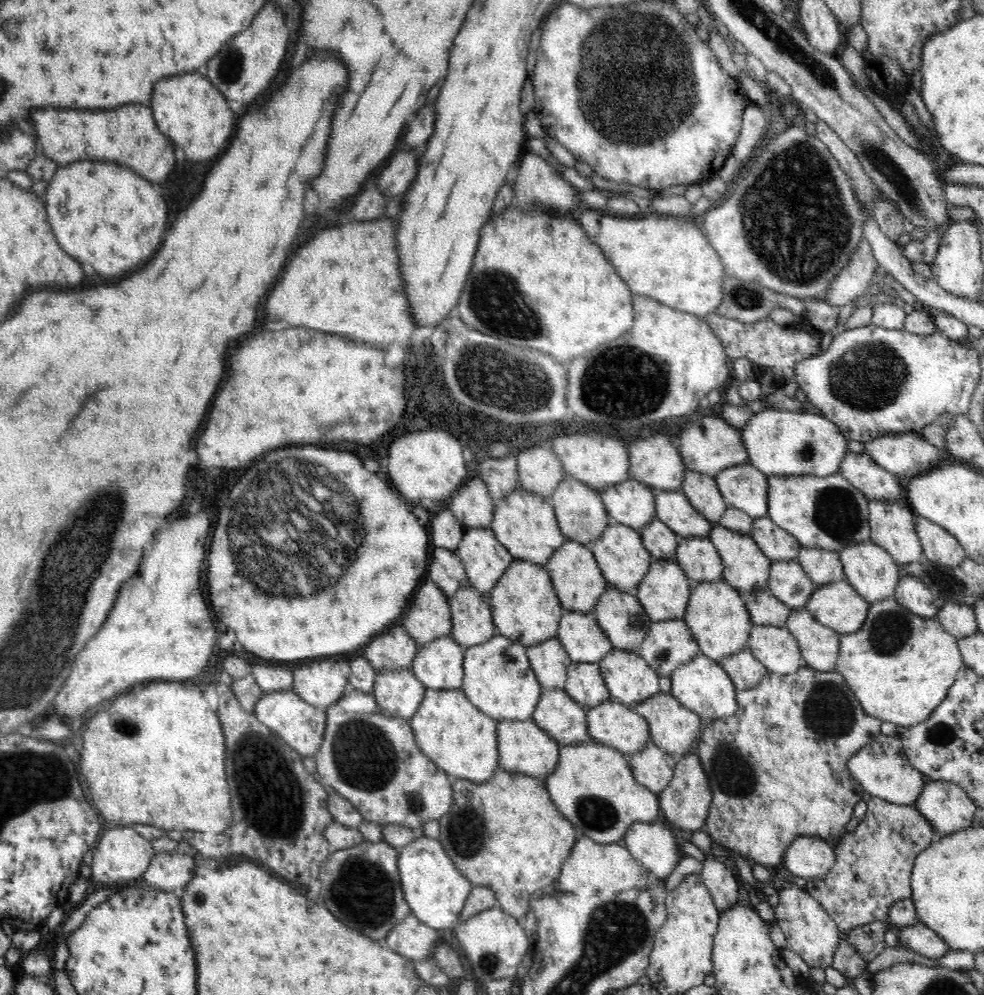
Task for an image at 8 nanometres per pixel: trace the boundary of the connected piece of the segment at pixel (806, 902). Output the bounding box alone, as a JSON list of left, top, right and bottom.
[773,882,840,969]

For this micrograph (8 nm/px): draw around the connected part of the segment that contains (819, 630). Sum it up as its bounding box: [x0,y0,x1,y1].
[786,607,840,673]

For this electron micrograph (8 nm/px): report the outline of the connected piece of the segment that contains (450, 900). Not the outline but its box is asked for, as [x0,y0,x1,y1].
[397,835,473,932]

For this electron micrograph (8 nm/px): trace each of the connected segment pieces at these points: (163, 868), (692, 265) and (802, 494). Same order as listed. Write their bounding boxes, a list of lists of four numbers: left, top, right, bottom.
[[142,852,194,893],[580,209,726,317],[767,474,871,553]]

